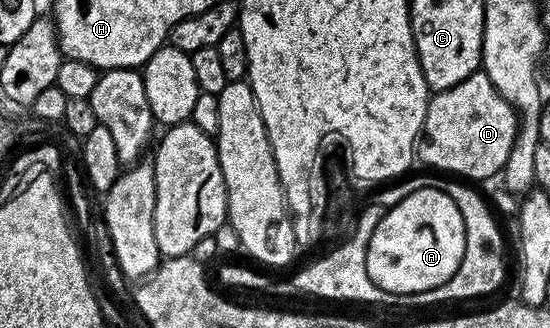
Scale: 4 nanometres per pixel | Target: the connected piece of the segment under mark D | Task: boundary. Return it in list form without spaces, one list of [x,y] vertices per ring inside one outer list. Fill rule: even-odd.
[[[484,72],[467,76],[459,84],[446,90],[436,91],[430,97],[429,107],[425,113],[423,137],[419,142],[419,158],[437,170],[446,170],[446,175],[465,178],[489,178],[492,174],[500,175],[507,164],[507,156],[511,156],[513,141],[517,135],[519,119],[513,105],[503,98],[491,84]]]

